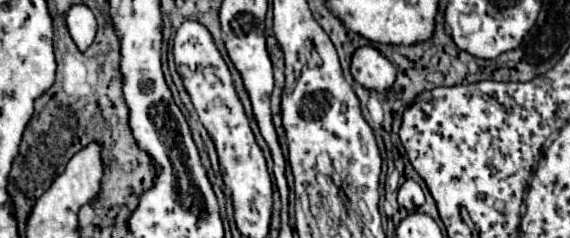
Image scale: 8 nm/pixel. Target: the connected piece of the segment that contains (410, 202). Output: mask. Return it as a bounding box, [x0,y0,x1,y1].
[399,181,425,209]

